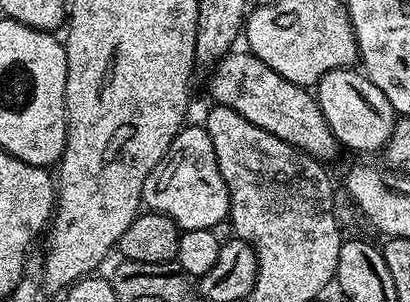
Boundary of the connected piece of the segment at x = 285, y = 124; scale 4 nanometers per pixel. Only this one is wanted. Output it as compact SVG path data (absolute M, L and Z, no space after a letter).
M247 49L229 51L215 63L211 71L212 80L208 87L212 90L213 104L234 109L234 113L242 113L242 117L258 125L258 129L274 133L274 137L316 159L329 161L335 157L338 152L336 138L334 133L330 133L330 125L326 125L322 109L309 88L299 87L278 77L270 65L258 61L258 57Z

